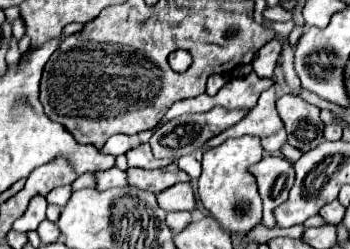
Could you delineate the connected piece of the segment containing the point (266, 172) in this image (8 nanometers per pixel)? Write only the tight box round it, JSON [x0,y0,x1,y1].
[251,155,295,229]

